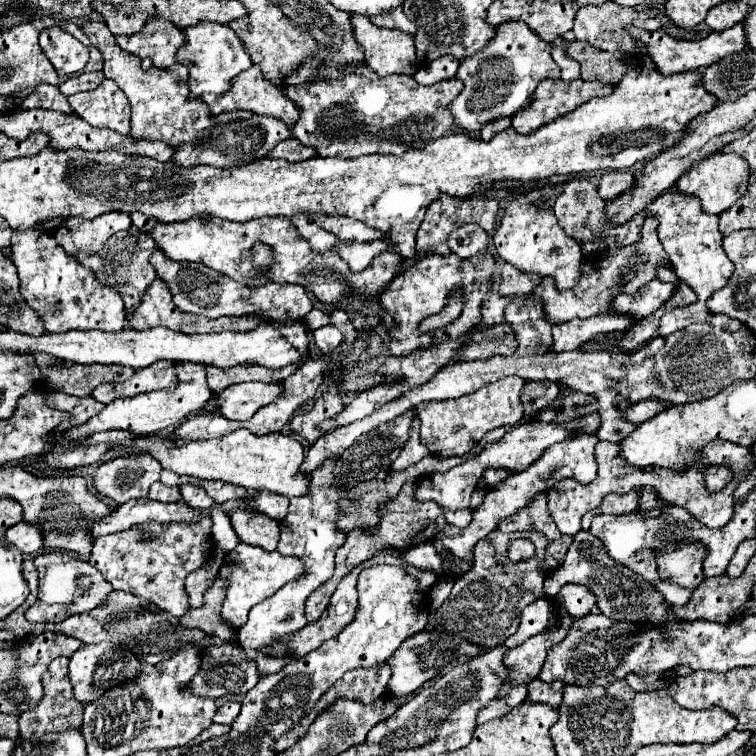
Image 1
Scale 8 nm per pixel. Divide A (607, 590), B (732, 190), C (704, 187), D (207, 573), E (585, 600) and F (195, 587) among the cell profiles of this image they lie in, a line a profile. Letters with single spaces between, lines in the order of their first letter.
A
B C
D F
E

